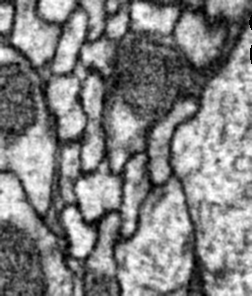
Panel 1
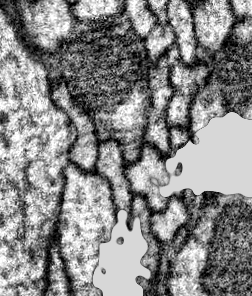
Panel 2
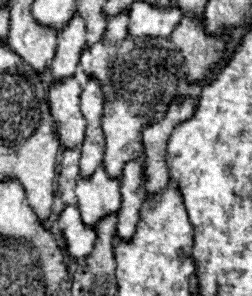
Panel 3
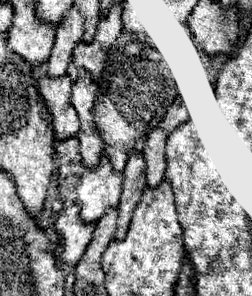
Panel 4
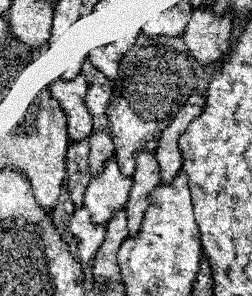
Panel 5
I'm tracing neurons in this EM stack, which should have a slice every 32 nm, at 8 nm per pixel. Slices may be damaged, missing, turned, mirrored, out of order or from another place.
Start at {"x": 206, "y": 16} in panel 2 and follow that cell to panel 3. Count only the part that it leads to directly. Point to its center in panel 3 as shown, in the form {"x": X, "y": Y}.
{"x": 35, "y": 46}

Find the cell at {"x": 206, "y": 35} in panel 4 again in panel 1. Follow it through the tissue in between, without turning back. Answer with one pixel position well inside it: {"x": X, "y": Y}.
{"x": 203, "y": 44}

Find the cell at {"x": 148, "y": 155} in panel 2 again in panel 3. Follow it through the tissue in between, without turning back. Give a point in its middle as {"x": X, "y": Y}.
{"x": 101, "y": 195}

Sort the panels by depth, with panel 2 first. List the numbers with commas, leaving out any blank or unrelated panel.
2, 5, 4, 1, 3

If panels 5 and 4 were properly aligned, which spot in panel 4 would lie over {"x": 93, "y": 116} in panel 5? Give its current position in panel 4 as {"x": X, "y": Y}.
{"x": 80, "y": 113}

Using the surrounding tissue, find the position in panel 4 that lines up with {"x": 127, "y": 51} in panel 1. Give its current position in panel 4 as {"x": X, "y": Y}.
{"x": 119, "y": 57}

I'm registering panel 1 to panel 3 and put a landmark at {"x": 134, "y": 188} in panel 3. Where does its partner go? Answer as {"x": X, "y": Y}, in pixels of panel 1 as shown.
{"x": 135, "y": 186}

